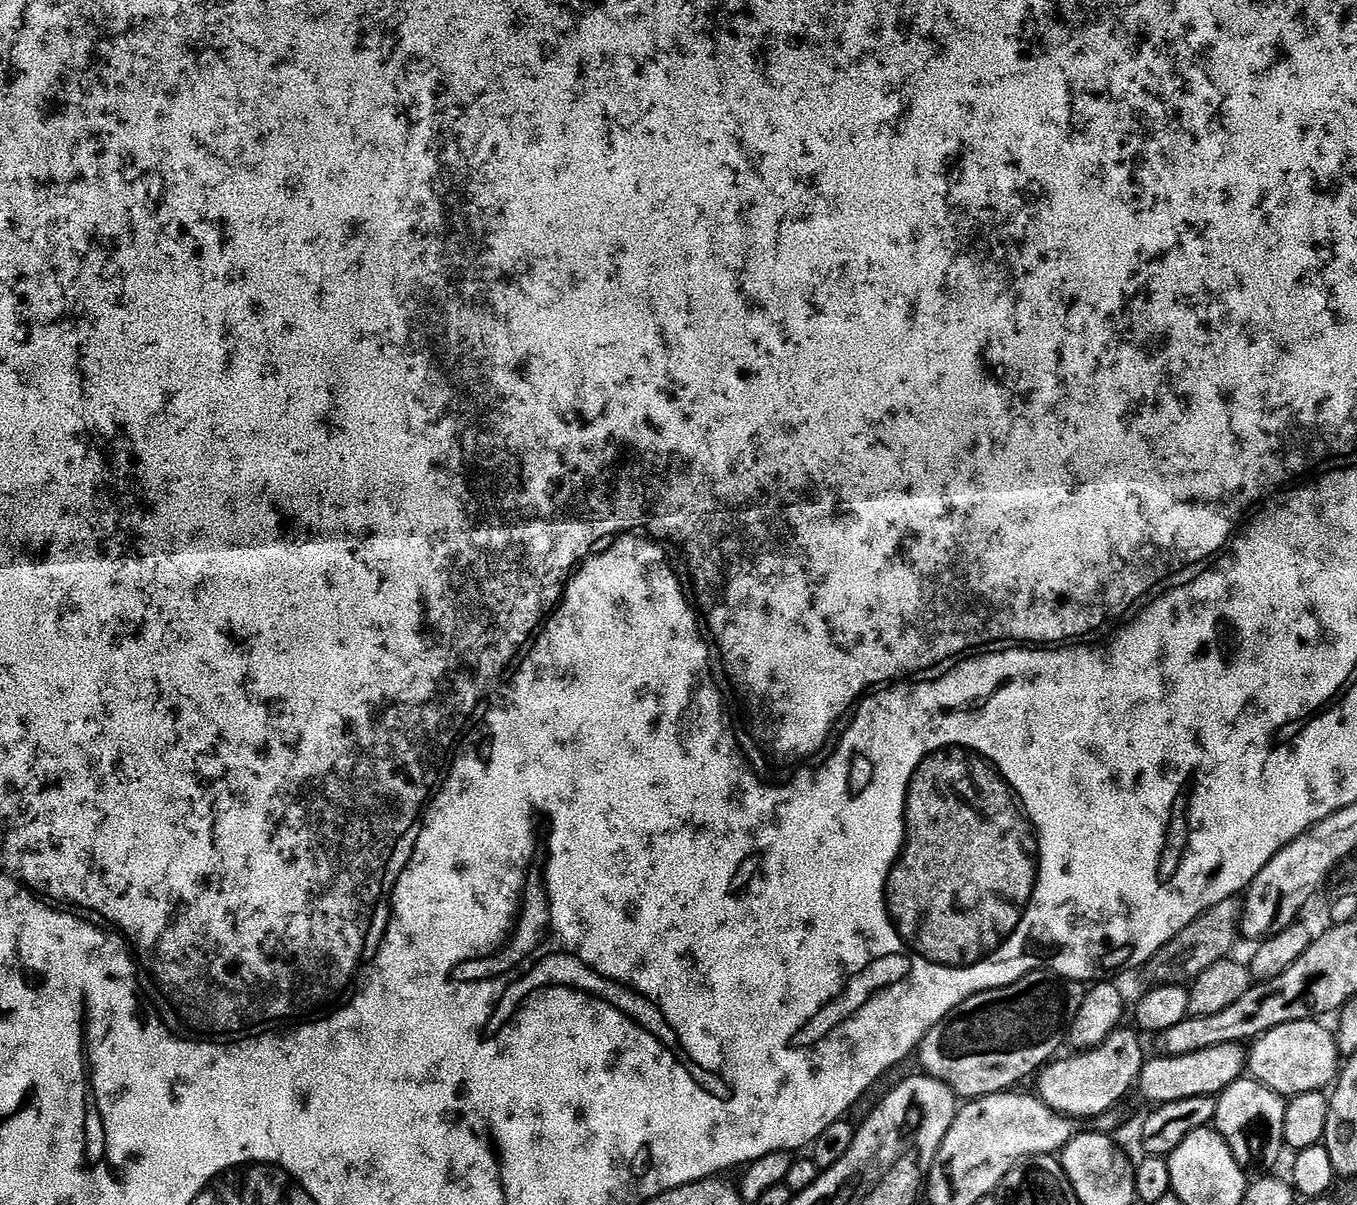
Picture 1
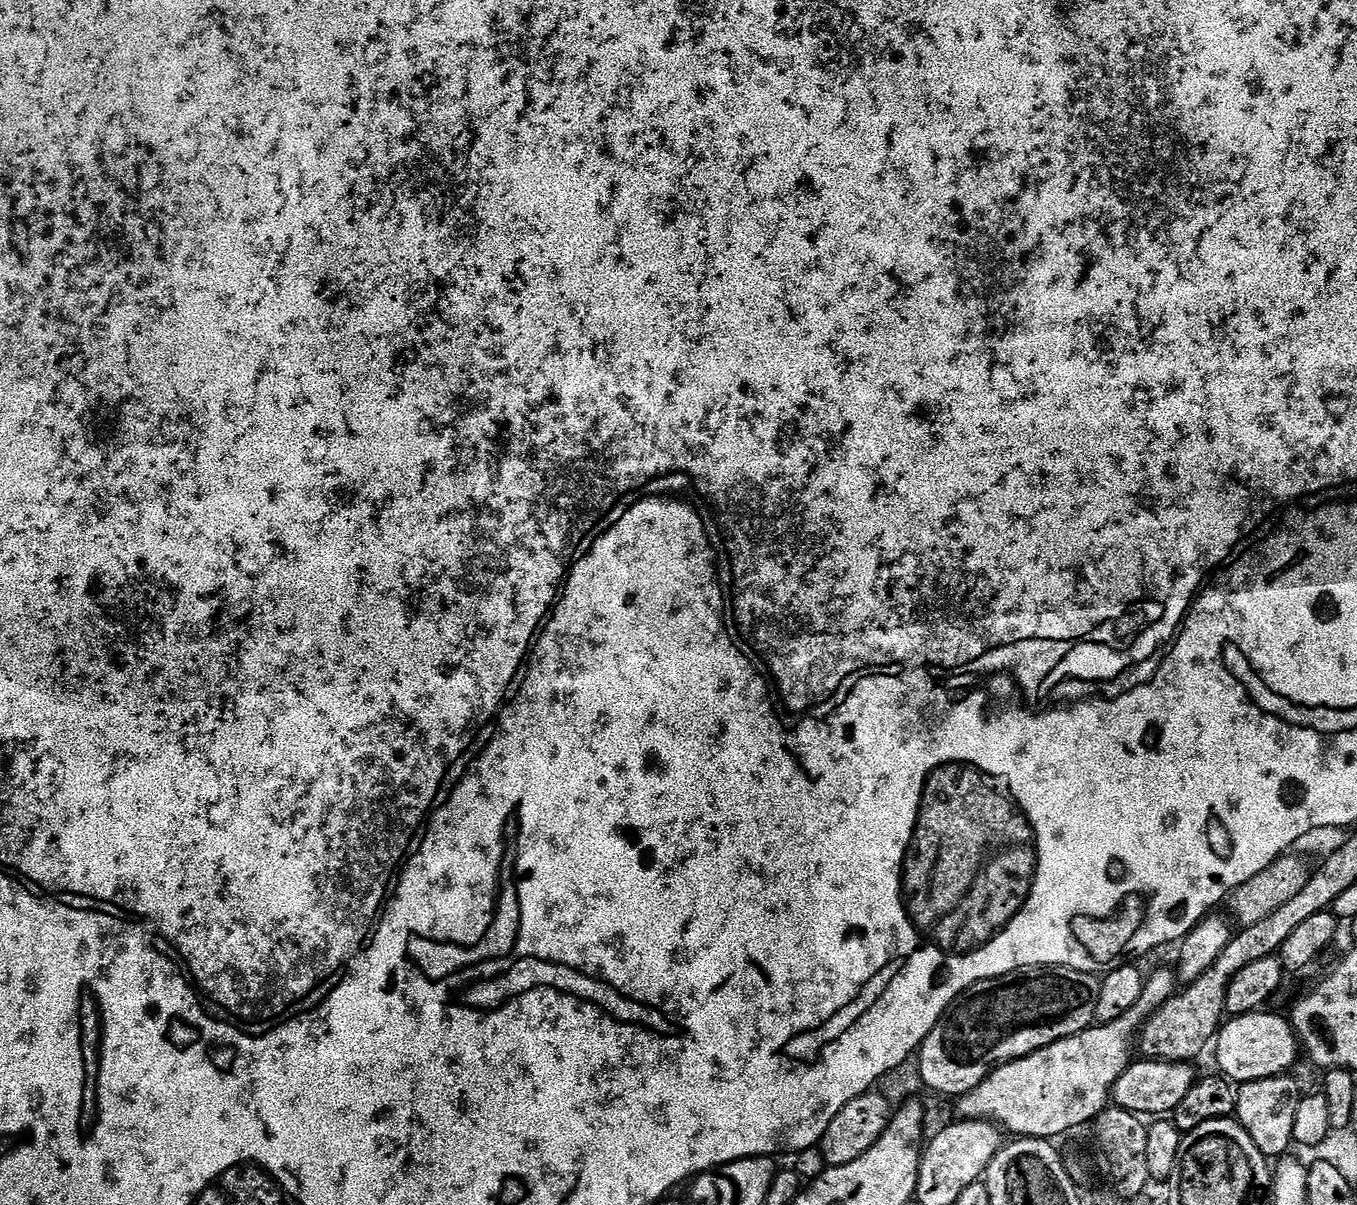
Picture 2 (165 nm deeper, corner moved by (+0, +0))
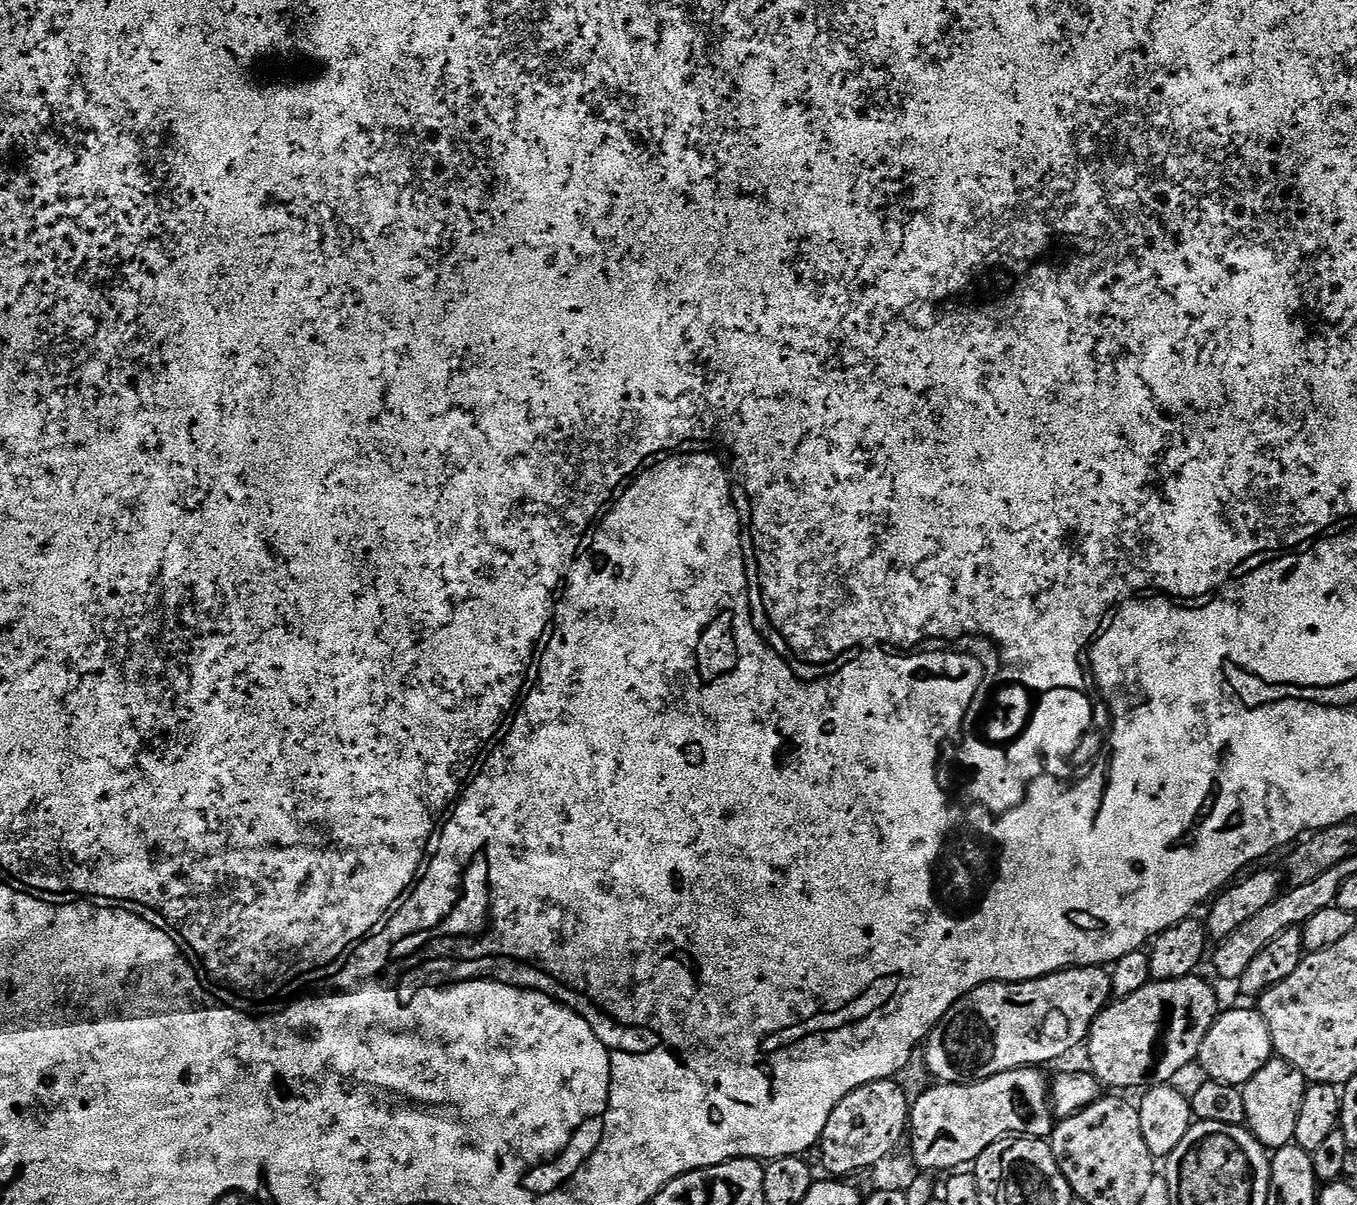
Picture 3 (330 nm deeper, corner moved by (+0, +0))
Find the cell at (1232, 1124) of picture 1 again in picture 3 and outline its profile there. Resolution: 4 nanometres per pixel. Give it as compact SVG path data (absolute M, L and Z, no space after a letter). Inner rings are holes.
M1273 1058L1242 1086L1246 1102L1246 1127L1265 1150L1277 1150L1291 1145L1298 1130L1298 1110L1302 1110L1302 1098L1309 1081L1304 1079L1290 1062Z

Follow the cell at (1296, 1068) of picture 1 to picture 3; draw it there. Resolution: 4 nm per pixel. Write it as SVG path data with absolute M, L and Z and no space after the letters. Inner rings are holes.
M1255 1007L1232 1008L1221 1011L1217 1016L1214 1026L1206 1034L1200 1047L1198 1065L1209 1080L1217 1080L1223 1084L1243 1086L1268 1060L1273 1059L1274 1049L1270 1030L1264 1021L1264 1015Z

